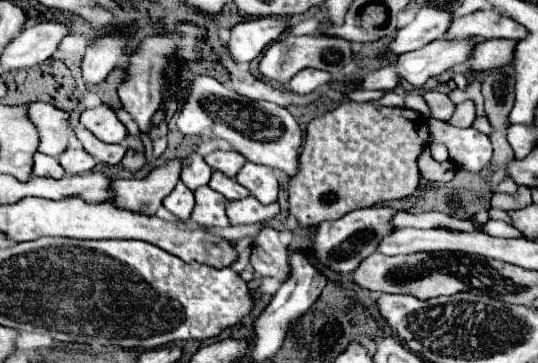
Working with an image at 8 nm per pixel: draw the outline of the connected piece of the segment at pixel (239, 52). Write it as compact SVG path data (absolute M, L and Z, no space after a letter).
M260 17L252 21L242 21L232 27L232 37L226 43L230 57L238 63L256 59L266 45L274 43L292 25L282 17Z

